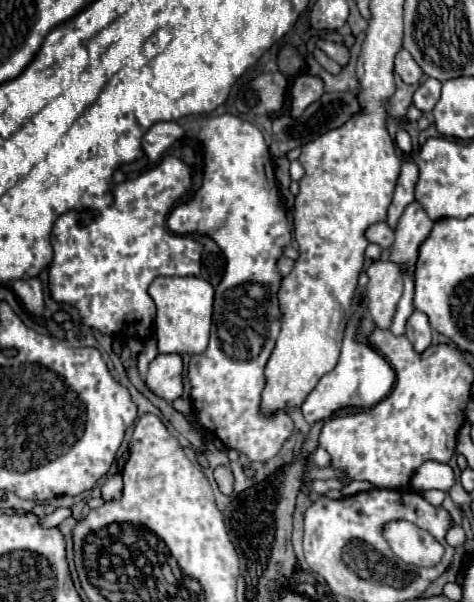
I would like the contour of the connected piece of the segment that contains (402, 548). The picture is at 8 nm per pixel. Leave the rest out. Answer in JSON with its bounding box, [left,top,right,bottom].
[383,520,443,566]

